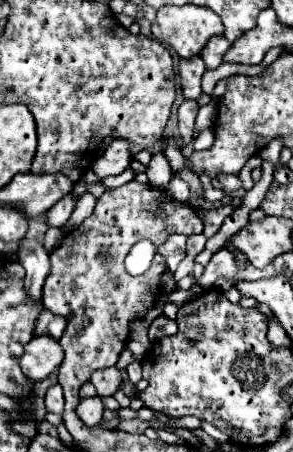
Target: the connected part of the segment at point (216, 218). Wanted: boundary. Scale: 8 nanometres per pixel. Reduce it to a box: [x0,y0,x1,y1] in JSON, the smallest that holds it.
[196,203,233,239]

